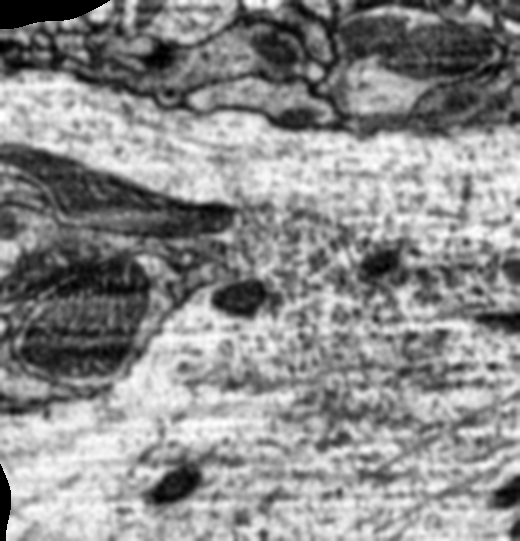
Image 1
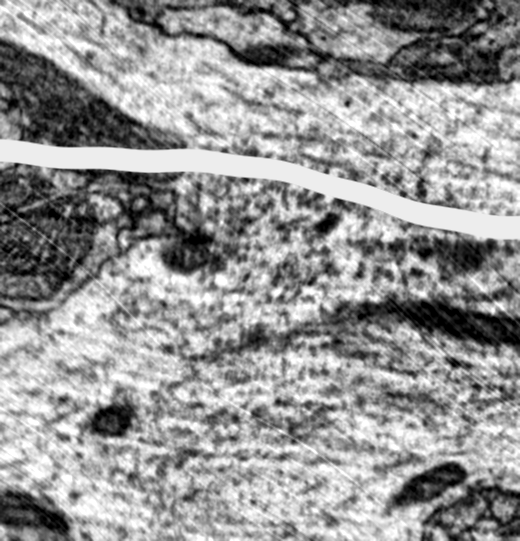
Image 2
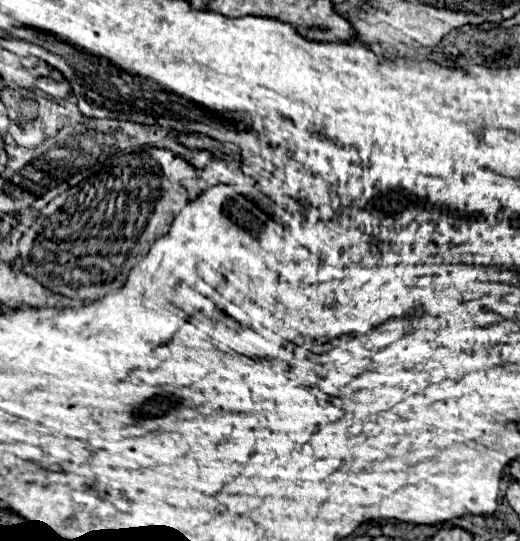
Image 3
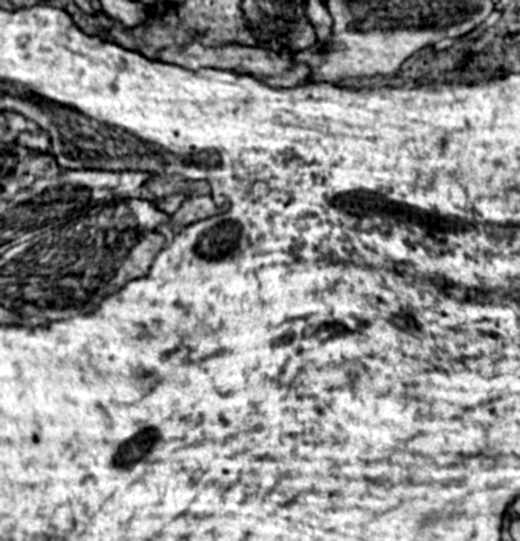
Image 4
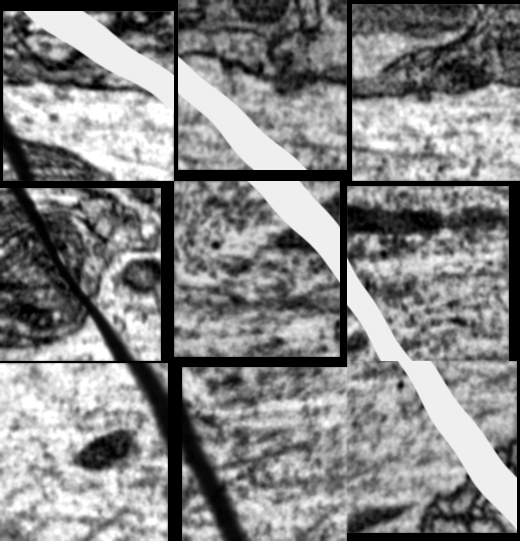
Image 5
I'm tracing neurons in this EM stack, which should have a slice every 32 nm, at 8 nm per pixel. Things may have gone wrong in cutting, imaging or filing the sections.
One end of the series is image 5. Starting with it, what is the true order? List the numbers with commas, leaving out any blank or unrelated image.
5, 4, 3, 1, 2

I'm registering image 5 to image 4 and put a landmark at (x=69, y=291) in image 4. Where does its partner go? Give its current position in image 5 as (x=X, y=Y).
(x=61, y=305)

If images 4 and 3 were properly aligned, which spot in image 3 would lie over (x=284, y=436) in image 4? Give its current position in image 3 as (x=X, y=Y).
(x=296, y=418)

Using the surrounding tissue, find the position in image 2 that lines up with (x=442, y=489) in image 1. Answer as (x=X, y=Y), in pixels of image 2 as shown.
(x=360, y=466)

